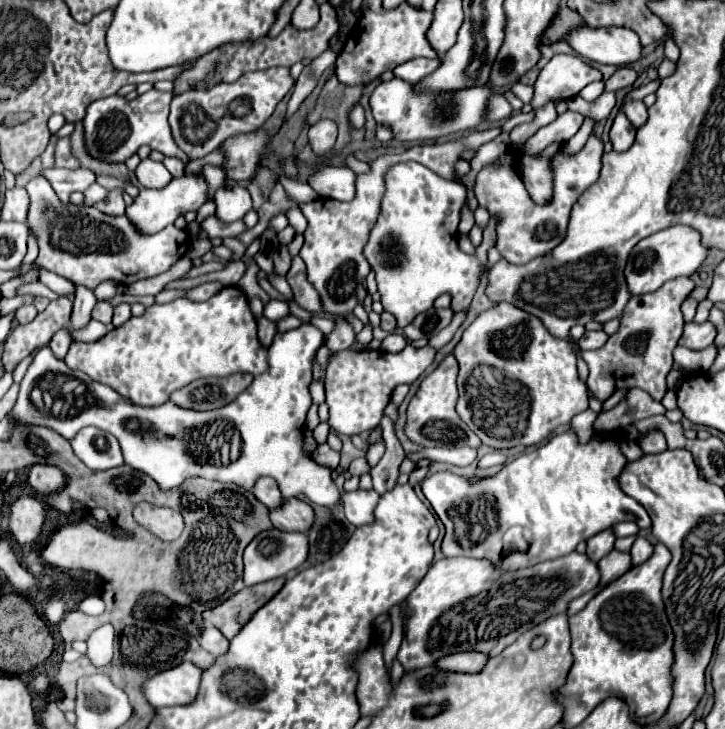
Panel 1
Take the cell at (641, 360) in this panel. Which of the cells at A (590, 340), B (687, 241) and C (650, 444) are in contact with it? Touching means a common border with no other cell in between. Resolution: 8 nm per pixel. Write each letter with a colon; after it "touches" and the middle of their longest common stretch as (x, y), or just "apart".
A: touches (597, 349)
B: touches (661, 285)
C: apart

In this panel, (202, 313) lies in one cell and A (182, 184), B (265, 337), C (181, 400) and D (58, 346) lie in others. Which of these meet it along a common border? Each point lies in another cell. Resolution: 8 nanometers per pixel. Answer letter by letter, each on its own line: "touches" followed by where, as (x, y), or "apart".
A: apart
B: touches (257, 336)
C: touches (211, 376)
D: touches (68, 349)

